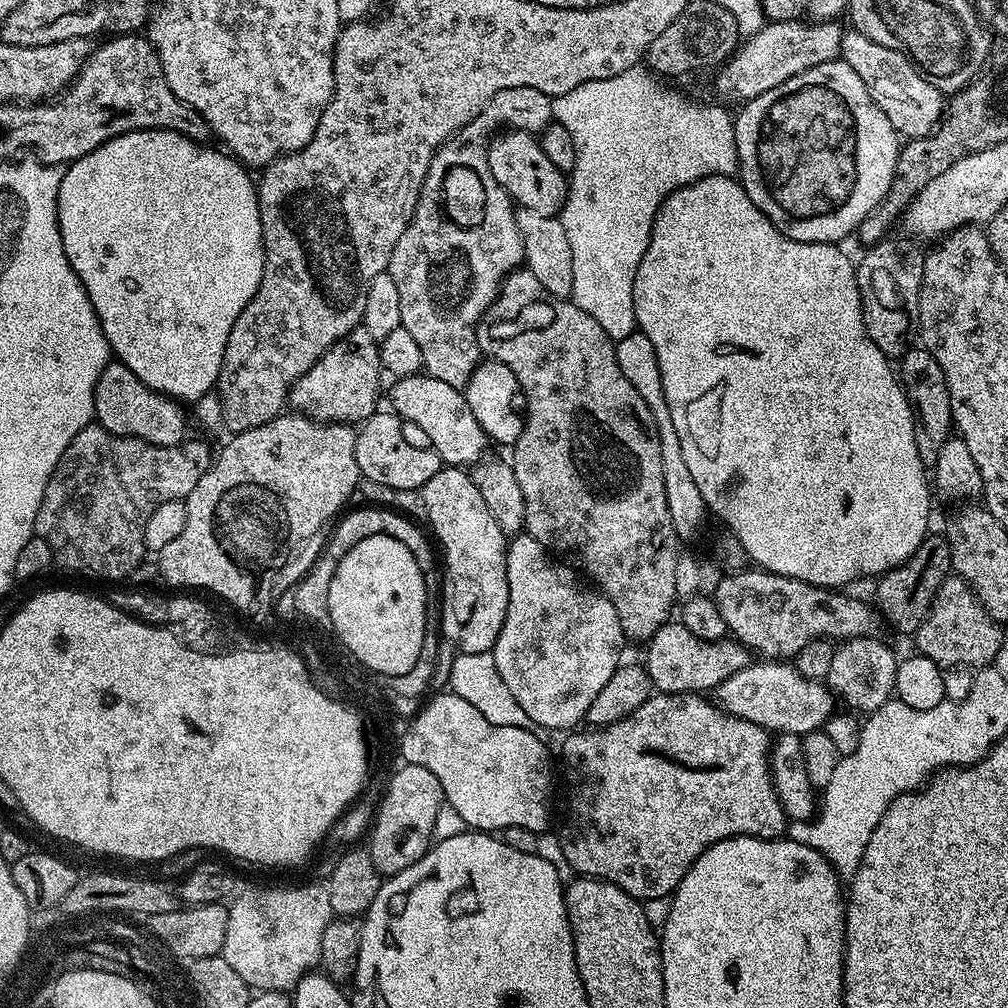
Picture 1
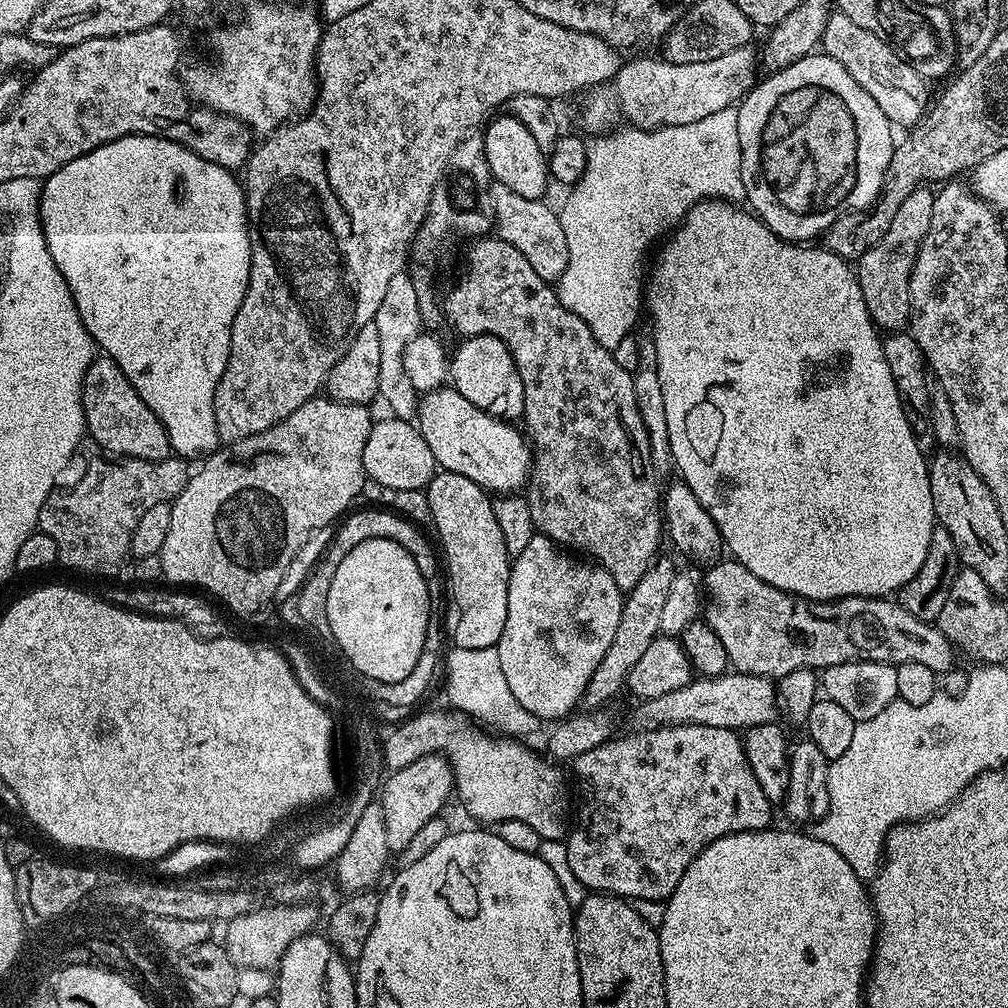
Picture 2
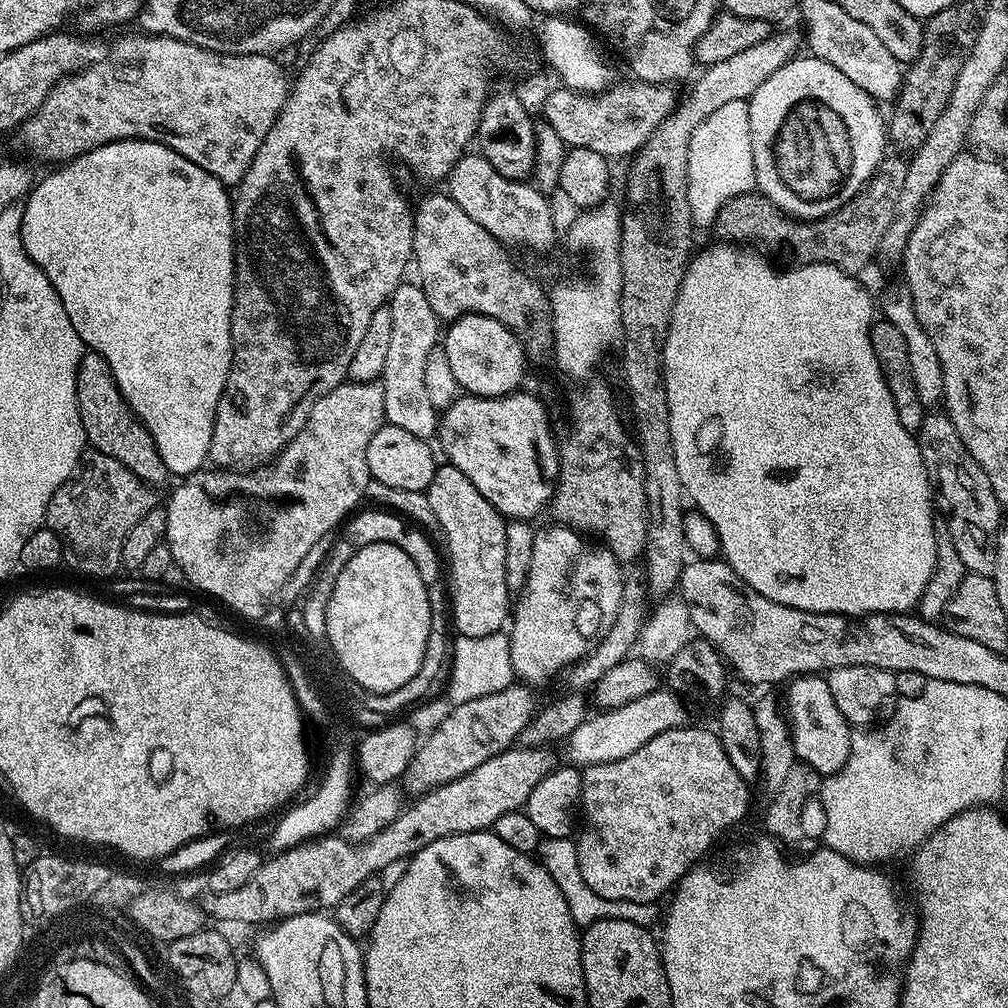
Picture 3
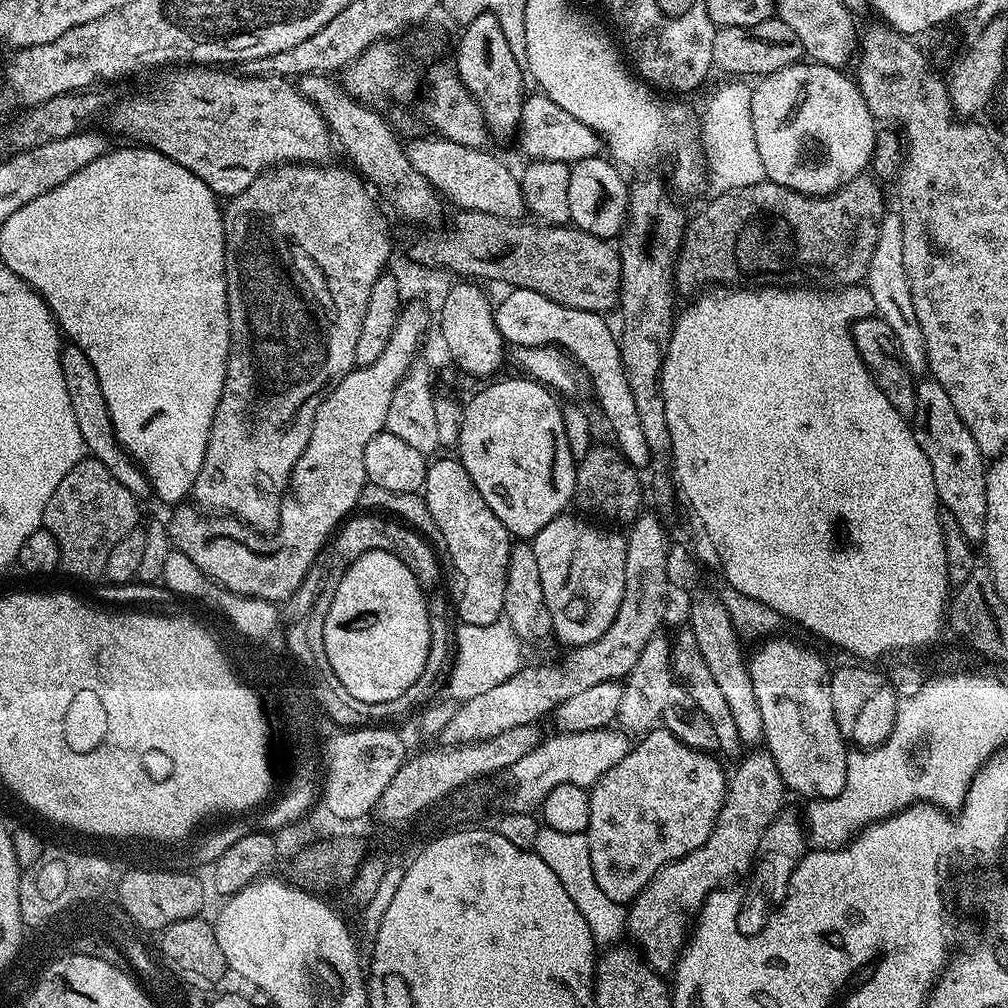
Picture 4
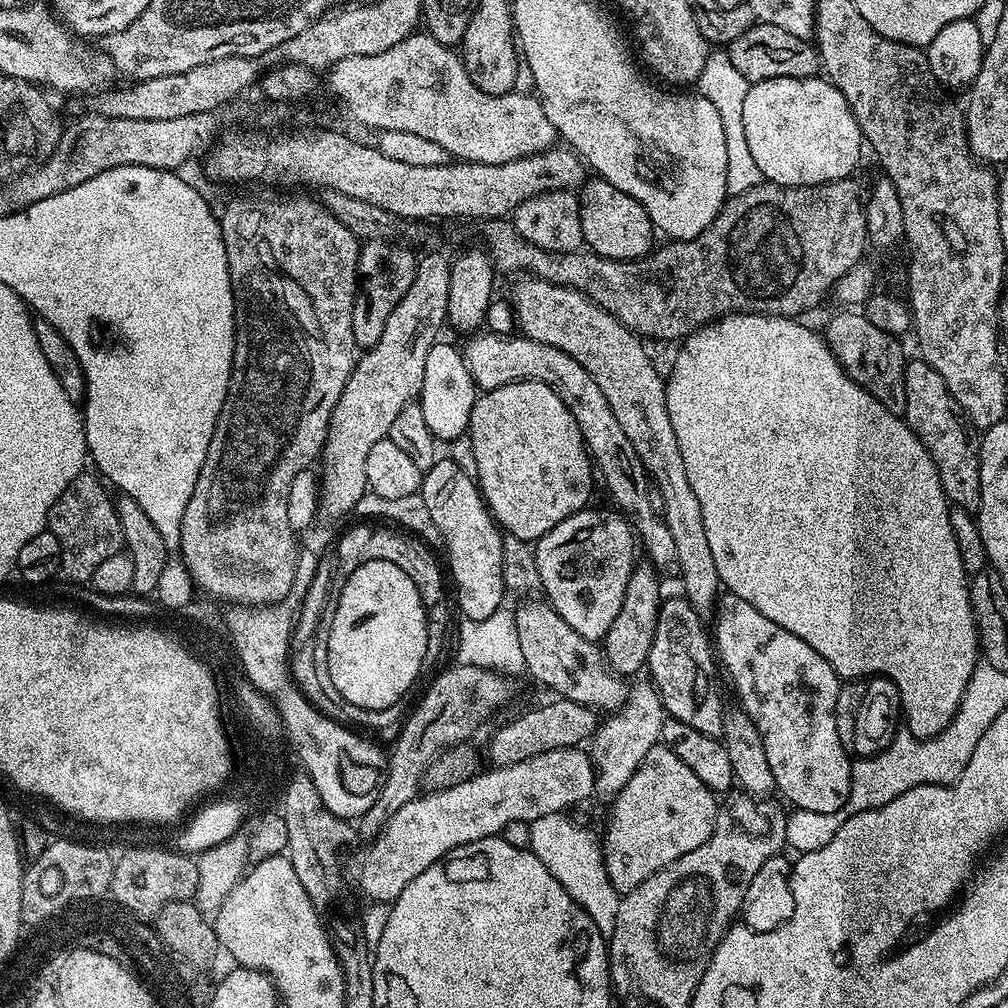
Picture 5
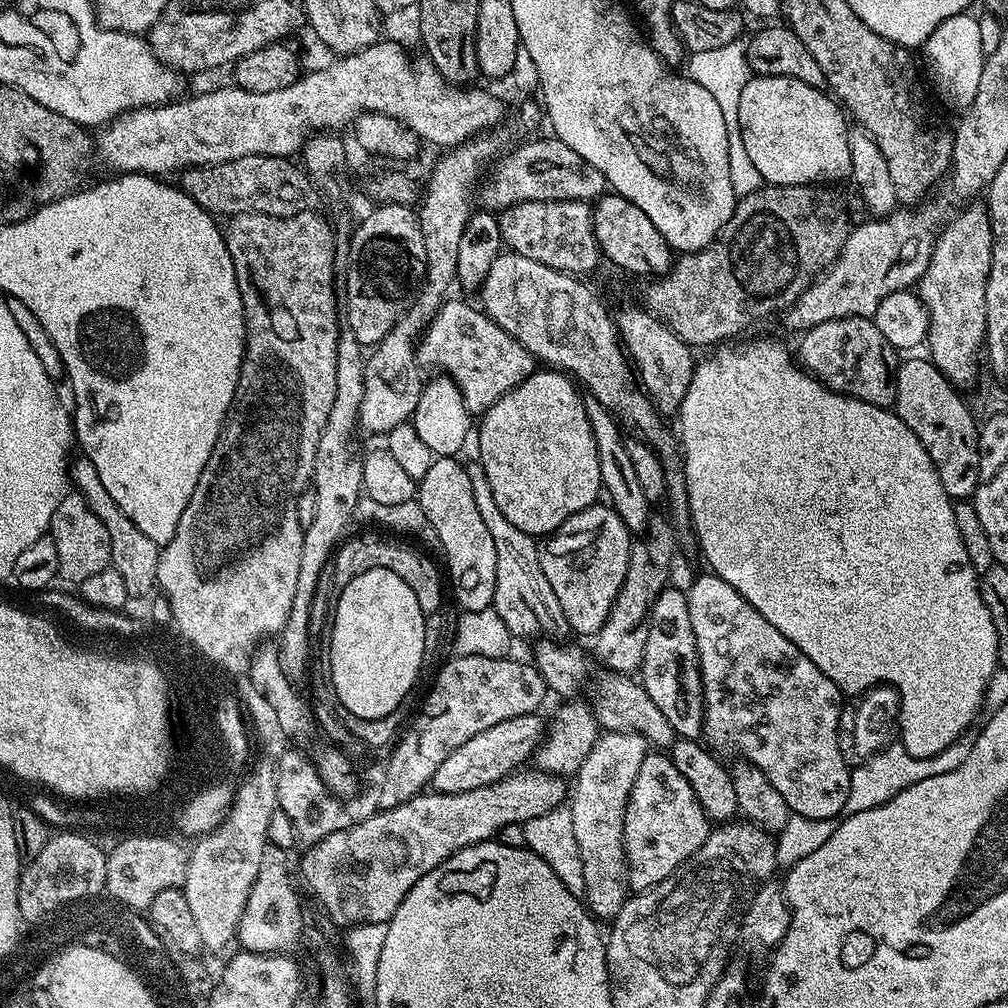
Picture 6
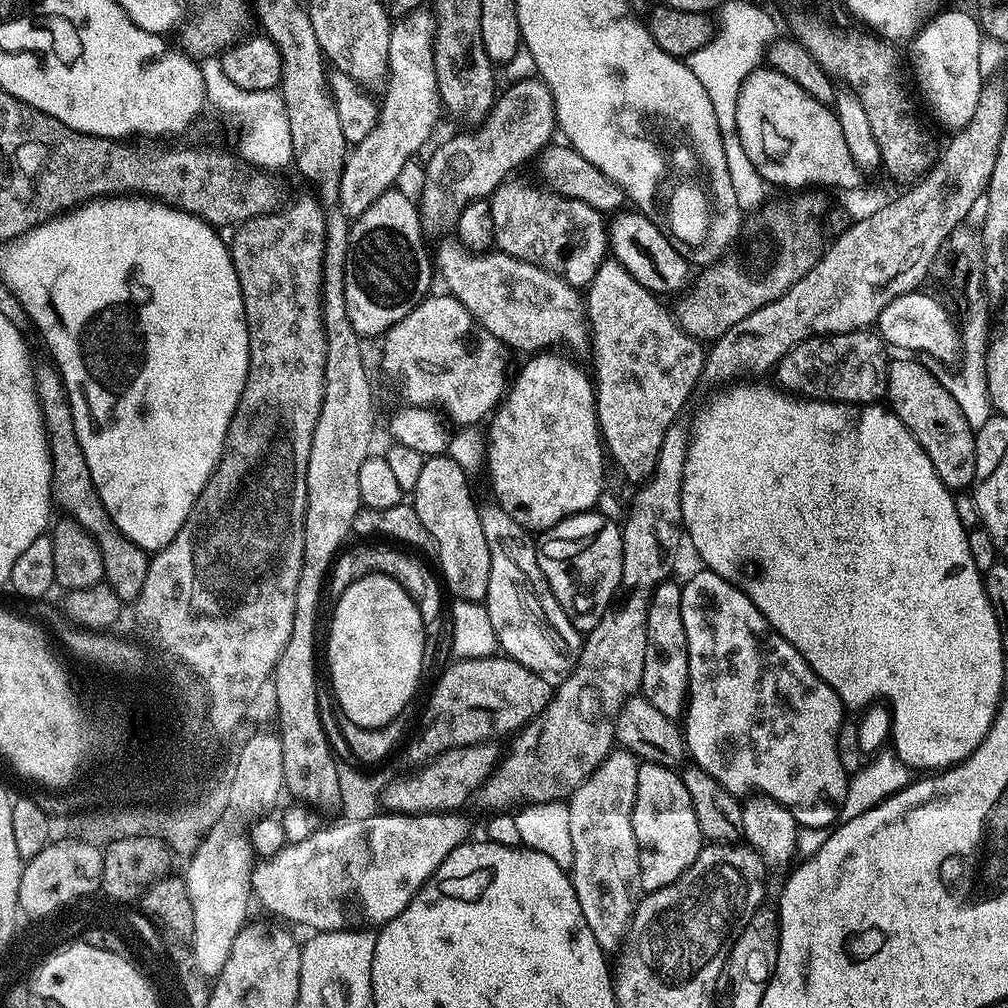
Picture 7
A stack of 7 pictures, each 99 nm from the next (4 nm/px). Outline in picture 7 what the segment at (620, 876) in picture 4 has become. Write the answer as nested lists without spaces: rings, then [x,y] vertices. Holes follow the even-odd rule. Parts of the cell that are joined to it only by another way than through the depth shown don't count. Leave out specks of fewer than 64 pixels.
[[[641,763],[638,767],[638,786],[632,811],[634,838],[640,847],[640,869],[645,893],[670,886],[698,858],[702,837],[698,818],[694,818],[694,802],[686,790],[684,777],[675,768]]]

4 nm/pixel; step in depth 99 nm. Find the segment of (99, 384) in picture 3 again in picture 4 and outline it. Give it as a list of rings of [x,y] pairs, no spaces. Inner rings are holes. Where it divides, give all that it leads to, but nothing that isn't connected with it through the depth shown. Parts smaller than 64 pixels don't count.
[[[71,342],[61,347],[60,365],[62,379],[66,381],[66,394],[70,394],[70,407],[74,409],[74,418],[78,422],[78,430],[82,433],[82,442],[91,459],[102,462],[102,466],[106,466],[106,470],[110,470],[110,474],[114,474],[114,478],[118,478],[118,482],[122,482],[122,486],[126,486],[126,490],[130,490],[130,494],[134,494],[137,501],[144,502],[147,496],[153,495],[152,484],[144,469],[116,440],[106,402],[102,398],[102,390],[98,386],[98,374],[94,374],[94,366],[90,366],[86,354],[82,354],[82,350]]]

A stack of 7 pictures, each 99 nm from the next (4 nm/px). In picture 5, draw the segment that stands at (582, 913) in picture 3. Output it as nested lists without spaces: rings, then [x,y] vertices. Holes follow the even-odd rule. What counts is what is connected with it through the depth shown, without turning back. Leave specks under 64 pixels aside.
[[[564,812],[546,814],[542,818],[530,823],[530,851],[554,874],[554,878],[570,898],[586,914],[590,914],[590,922],[598,926],[598,930],[606,938],[614,934],[614,922],[618,918],[618,906],[621,893],[614,890],[610,878],[606,874],[604,853],[598,843],[598,836],[588,828],[583,828],[576,820],[571,820],[571,815]]]

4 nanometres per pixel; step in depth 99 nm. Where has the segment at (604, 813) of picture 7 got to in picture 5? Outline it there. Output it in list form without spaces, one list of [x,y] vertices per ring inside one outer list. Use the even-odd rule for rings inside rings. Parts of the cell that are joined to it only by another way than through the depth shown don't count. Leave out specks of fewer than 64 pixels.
[[[633,683],[629,687],[626,702],[605,719],[608,720],[605,724],[603,721],[597,727],[590,741],[592,767],[596,769],[597,797],[615,797],[616,793],[622,790],[622,786],[626,786],[634,770],[638,770],[642,758],[646,758],[646,754],[650,754],[650,750],[661,743],[660,731],[665,719],[664,704],[652,683]]]

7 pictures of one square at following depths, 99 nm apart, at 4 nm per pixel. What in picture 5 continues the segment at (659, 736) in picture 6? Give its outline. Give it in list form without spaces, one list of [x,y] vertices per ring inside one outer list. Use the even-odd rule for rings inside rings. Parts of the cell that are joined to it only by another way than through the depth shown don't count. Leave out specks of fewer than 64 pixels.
[[[539,598],[540,600],[524,600],[520,605],[514,608],[516,614],[516,625],[518,626],[518,643],[522,645],[522,658],[524,659],[524,672],[527,675],[532,675],[534,679],[537,680],[540,684],[545,684],[546,687],[552,691],[552,694],[555,694],[557,697],[563,698],[565,700],[569,700],[570,702],[574,702],[575,704],[581,704],[582,706],[586,706],[587,708],[595,708],[597,713],[600,714],[611,714],[616,711],[616,709],[621,708],[623,704],[626,702],[626,698],[628,697],[629,685],[626,682],[625,677],[623,675],[617,675],[615,672],[609,668],[608,663],[606,663],[604,659],[604,654],[599,643],[593,642],[591,640],[587,640],[584,636],[580,636],[576,633],[575,630],[572,629],[569,624],[564,621],[563,618],[557,612],[552,609],[552,605],[548,603],[547,599]]]

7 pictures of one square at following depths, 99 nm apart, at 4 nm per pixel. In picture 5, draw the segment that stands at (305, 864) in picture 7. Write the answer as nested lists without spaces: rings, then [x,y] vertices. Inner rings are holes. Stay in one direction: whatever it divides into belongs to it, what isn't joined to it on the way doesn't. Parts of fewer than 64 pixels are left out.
[[[580,746],[555,748],[529,760],[489,769],[477,772],[466,782],[458,782],[458,786],[429,791],[429,796],[417,795],[394,814],[395,820],[404,820],[404,836],[416,836],[416,848],[424,848],[432,863],[445,859],[464,844],[501,835],[508,822],[526,823],[546,814],[572,810],[568,808],[596,791],[592,757]]]

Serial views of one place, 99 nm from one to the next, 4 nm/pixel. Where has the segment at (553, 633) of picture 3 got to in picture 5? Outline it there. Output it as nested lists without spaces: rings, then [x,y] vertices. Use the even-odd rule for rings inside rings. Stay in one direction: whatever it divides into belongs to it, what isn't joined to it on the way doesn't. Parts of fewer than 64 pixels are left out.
[[[589,506],[576,512],[570,518],[558,522],[554,530],[535,541],[538,584],[544,587],[543,595],[552,609],[566,621],[580,636],[593,642],[603,641],[604,635],[610,630],[610,624],[622,609],[623,594],[626,593],[627,580],[634,565],[637,563],[638,544],[634,539],[634,528],[619,511],[607,512],[604,508]]]

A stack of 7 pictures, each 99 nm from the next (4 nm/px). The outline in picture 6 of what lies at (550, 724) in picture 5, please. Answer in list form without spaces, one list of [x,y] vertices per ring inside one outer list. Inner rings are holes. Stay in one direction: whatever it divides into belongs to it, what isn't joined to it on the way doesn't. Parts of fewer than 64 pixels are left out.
[[[533,714],[510,718],[506,722],[498,722],[498,726],[490,726],[490,730],[474,734],[474,738],[462,742],[462,746],[458,746],[458,750],[454,750],[446,762],[436,765],[431,787],[442,794],[462,794],[490,786],[523,769],[527,765],[524,763],[533,759],[546,735],[545,721],[540,721],[538,717],[539,715]]]

